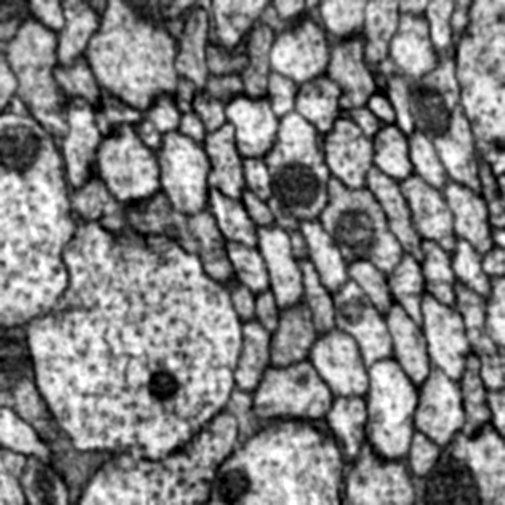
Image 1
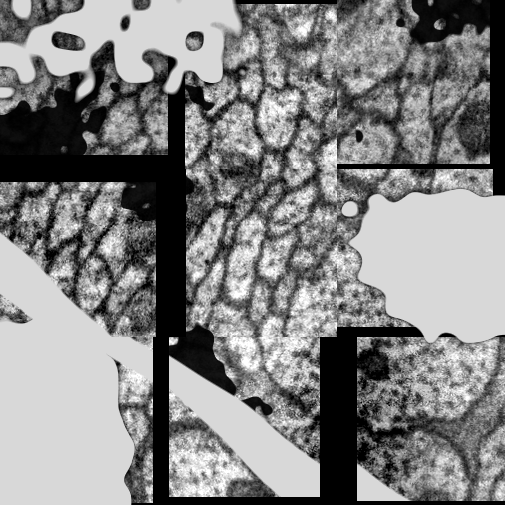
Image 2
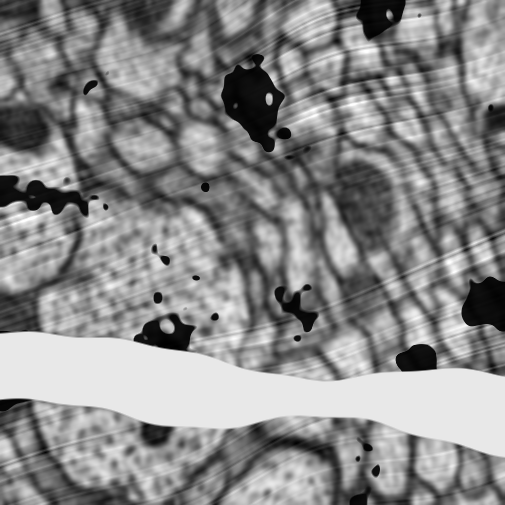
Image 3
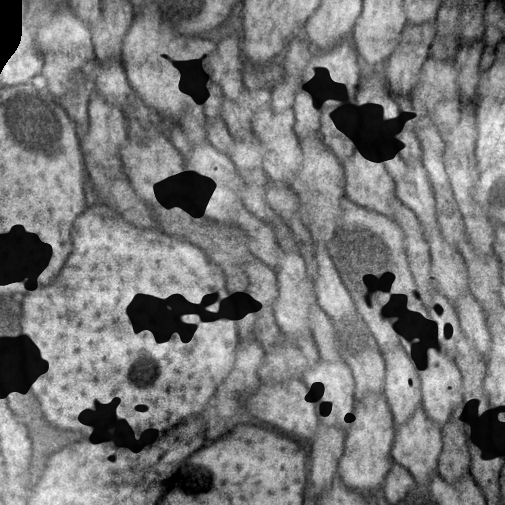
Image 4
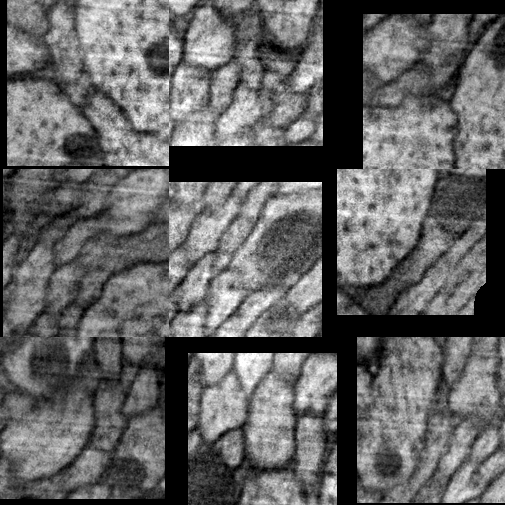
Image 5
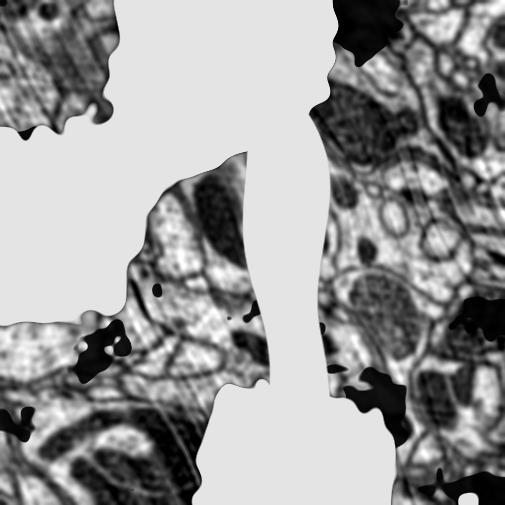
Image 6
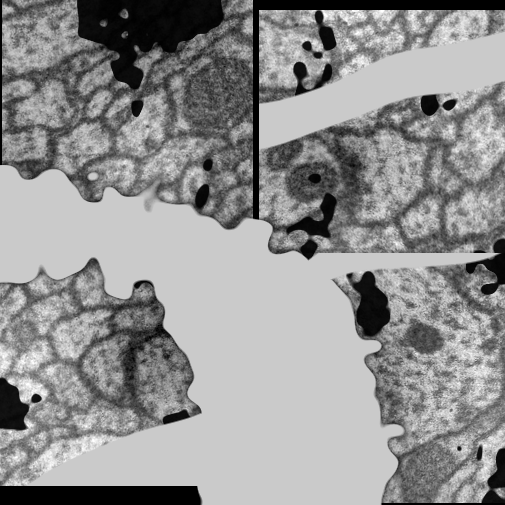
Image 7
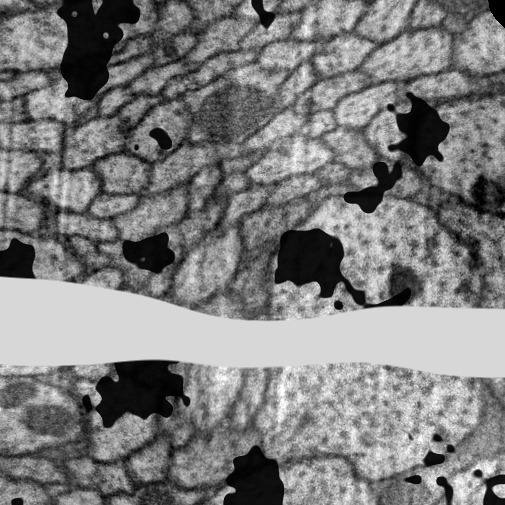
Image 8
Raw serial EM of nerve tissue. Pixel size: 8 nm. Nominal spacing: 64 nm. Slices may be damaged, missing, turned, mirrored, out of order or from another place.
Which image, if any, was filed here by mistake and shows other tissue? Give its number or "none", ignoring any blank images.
6

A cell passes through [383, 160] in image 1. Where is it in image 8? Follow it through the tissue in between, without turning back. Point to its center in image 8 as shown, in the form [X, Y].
[154, 82]

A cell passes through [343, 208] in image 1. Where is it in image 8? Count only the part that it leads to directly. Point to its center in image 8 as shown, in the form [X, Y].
[240, 103]

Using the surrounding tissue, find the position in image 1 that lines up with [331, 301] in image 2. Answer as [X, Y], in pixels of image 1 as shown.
[200, 316]

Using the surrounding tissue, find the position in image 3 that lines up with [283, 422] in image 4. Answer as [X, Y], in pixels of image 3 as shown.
[304, 435]

